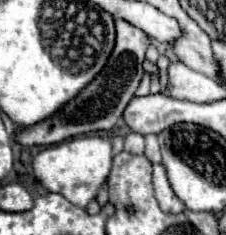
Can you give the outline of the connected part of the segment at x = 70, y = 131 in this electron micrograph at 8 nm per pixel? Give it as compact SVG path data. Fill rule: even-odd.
M116 20L116 46L114 52L108 60L108 68L102 70L92 84L88 84L84 88L84 92L80 96L76 96L62 112L54 114L50 120L44 120L42 124L36 124L32 128L24 128L16 134L16 140L20 144L58 144L64 142L68 138L74 136L82 136L88 132L96 132L96 130L112 130L118 120L122 118L122 112L126 110L128 102L132 100L144 68L144 56L146 56L146 48L150 46L150 38L146 36L146 32L142 32L140 28L134 28L132 24L128 24L126 20Z

